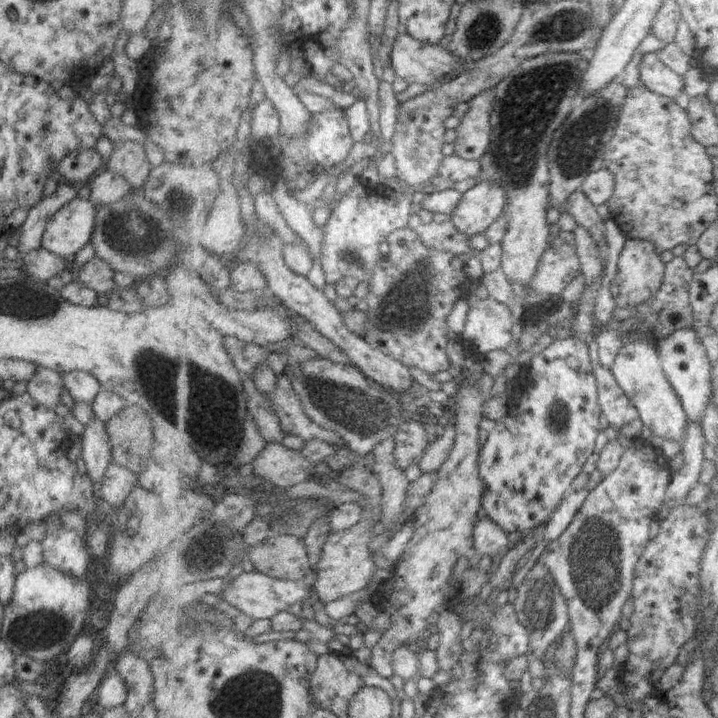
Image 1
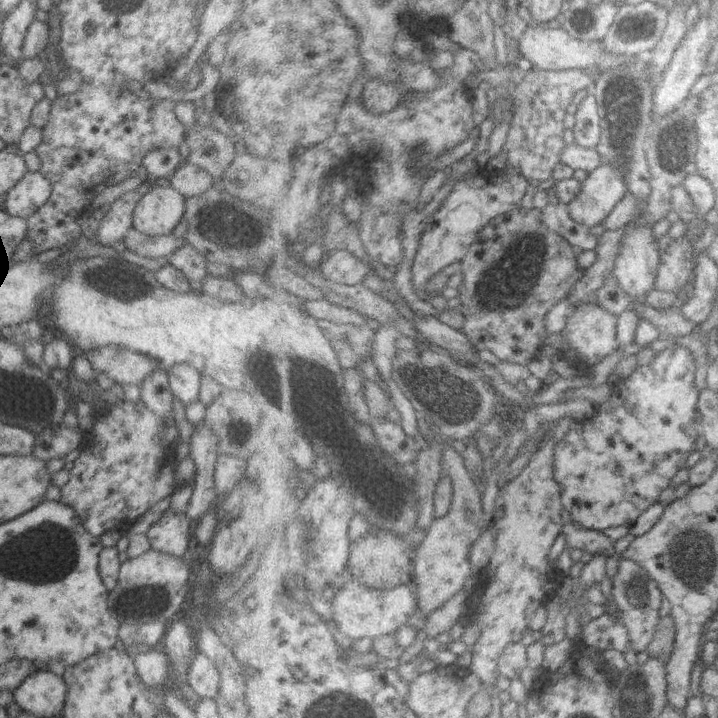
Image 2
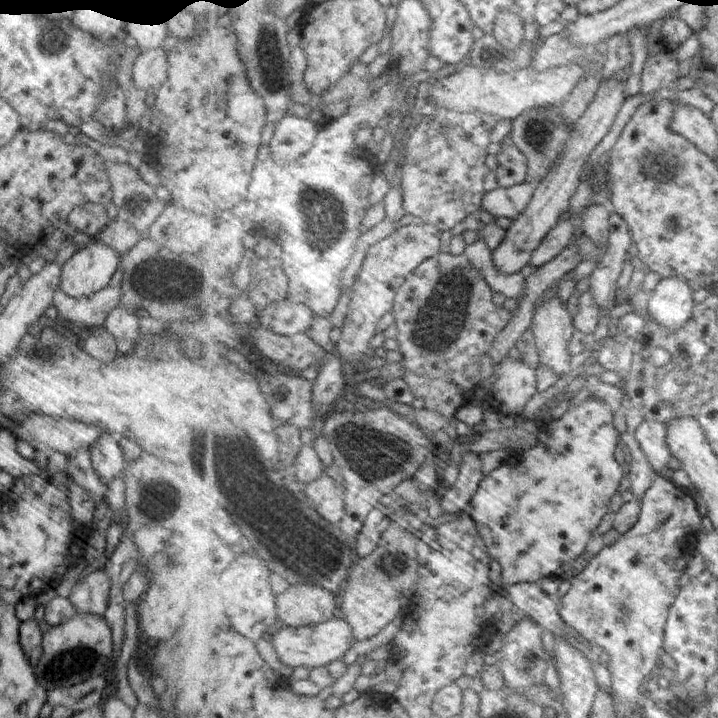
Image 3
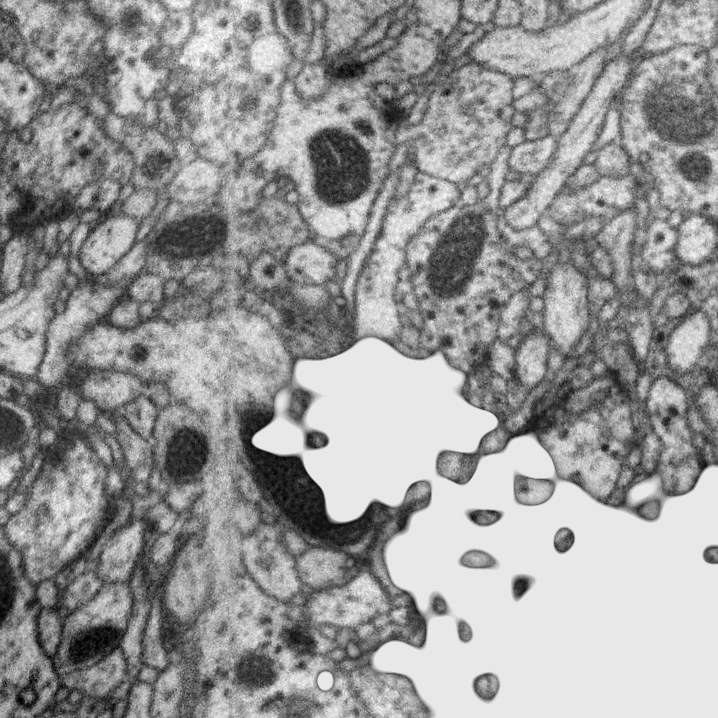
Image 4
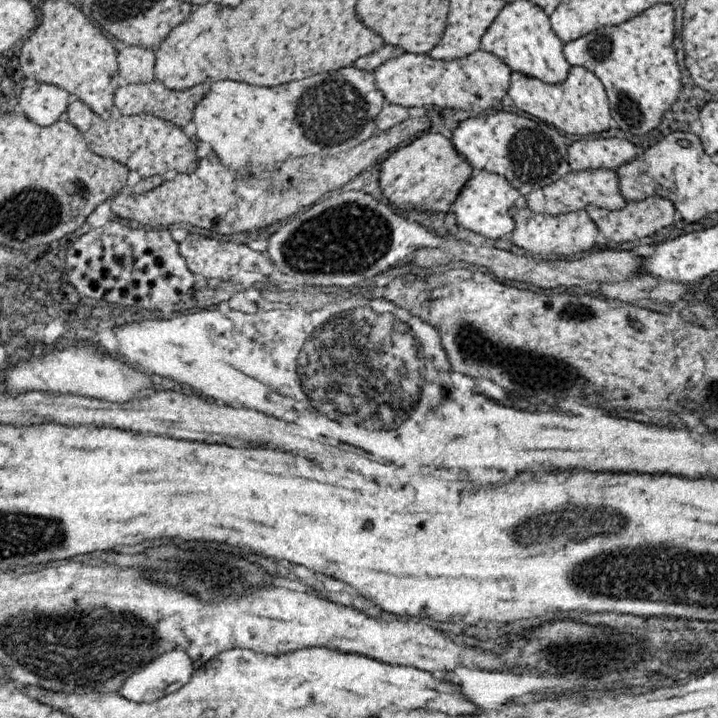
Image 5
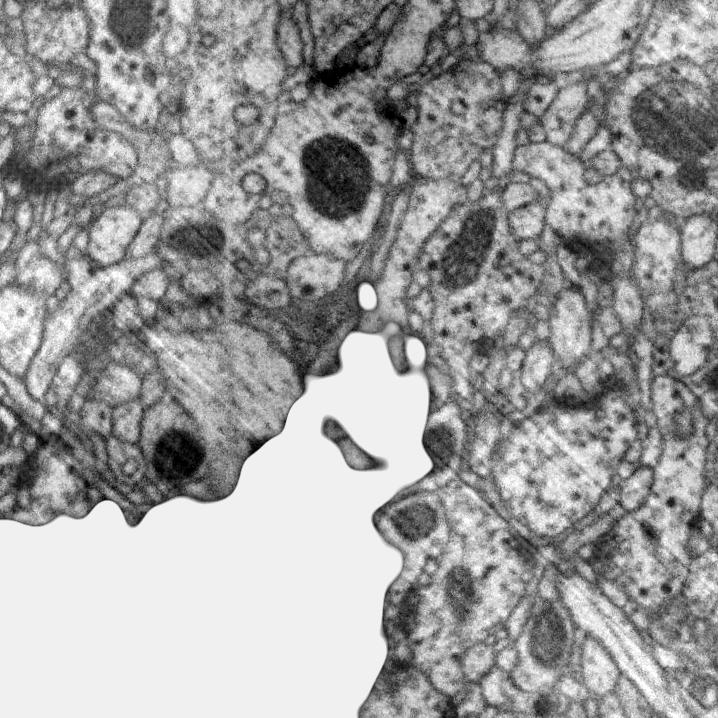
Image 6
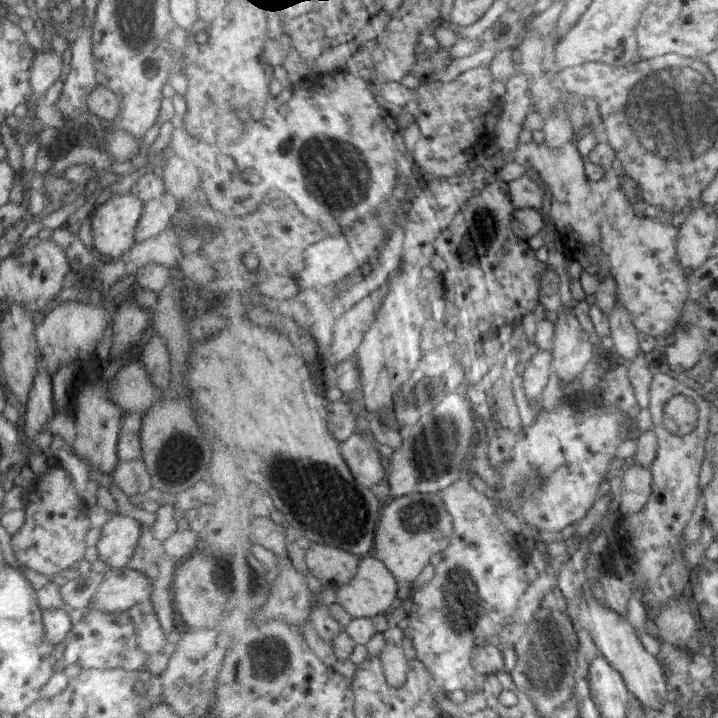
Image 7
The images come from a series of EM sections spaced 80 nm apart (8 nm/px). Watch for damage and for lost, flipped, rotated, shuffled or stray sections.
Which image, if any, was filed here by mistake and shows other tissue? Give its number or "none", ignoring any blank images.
5

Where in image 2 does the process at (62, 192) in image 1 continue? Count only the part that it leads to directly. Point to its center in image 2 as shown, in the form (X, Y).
(118, 219)

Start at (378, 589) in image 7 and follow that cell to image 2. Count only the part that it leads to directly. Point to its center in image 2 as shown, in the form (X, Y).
(358, 612)

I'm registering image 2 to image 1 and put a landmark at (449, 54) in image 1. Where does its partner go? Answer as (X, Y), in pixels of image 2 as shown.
(564, 40)

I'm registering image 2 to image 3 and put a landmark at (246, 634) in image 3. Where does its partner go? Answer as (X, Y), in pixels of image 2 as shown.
(311, 591)

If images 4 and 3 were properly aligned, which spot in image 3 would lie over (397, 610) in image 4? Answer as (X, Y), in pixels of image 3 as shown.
(370, 651)

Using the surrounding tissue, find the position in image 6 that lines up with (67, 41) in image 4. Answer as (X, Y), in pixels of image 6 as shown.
(64, 30)

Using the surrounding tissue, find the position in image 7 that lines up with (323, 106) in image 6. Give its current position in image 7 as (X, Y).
(312, 107)

